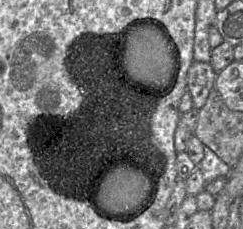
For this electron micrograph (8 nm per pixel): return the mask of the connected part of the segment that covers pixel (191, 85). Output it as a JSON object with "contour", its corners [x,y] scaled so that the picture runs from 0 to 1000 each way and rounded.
{"contour":[[[794,266],[770,319],[770,393],[790,419],[794,463],[827,476],[860,406],[885,380],[893,319],[864,271]]]}

